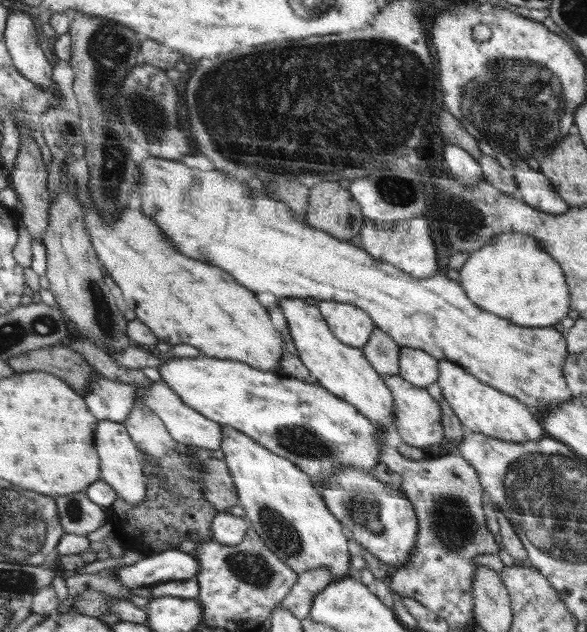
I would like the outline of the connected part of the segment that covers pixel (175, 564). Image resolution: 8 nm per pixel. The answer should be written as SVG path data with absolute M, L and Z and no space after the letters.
M170 549L155 556L142 558L134 565L126 565L112 571L128 589L136 589L148 588L157 583L192 579L200 572L200 565L192 554Z

